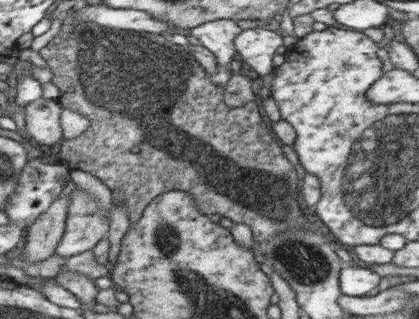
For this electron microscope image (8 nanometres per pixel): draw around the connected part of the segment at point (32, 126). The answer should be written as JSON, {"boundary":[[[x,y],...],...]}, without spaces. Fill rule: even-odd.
{"boundary":[[[43,97],[25,107],[25,130],[36,145],[56,148],[63,140],[60,115],[63,106],[53,99]]]}

